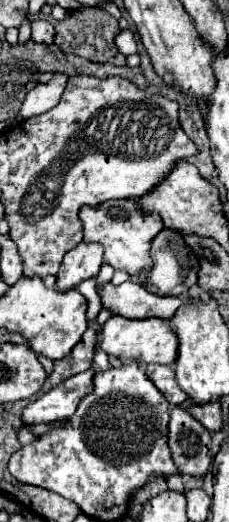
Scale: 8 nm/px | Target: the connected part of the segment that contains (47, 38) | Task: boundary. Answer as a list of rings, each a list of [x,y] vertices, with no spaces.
[[[46,20],[34,21],[31,24],[31,39],[37,43],[52,44],[54,40],[54,28]]]

